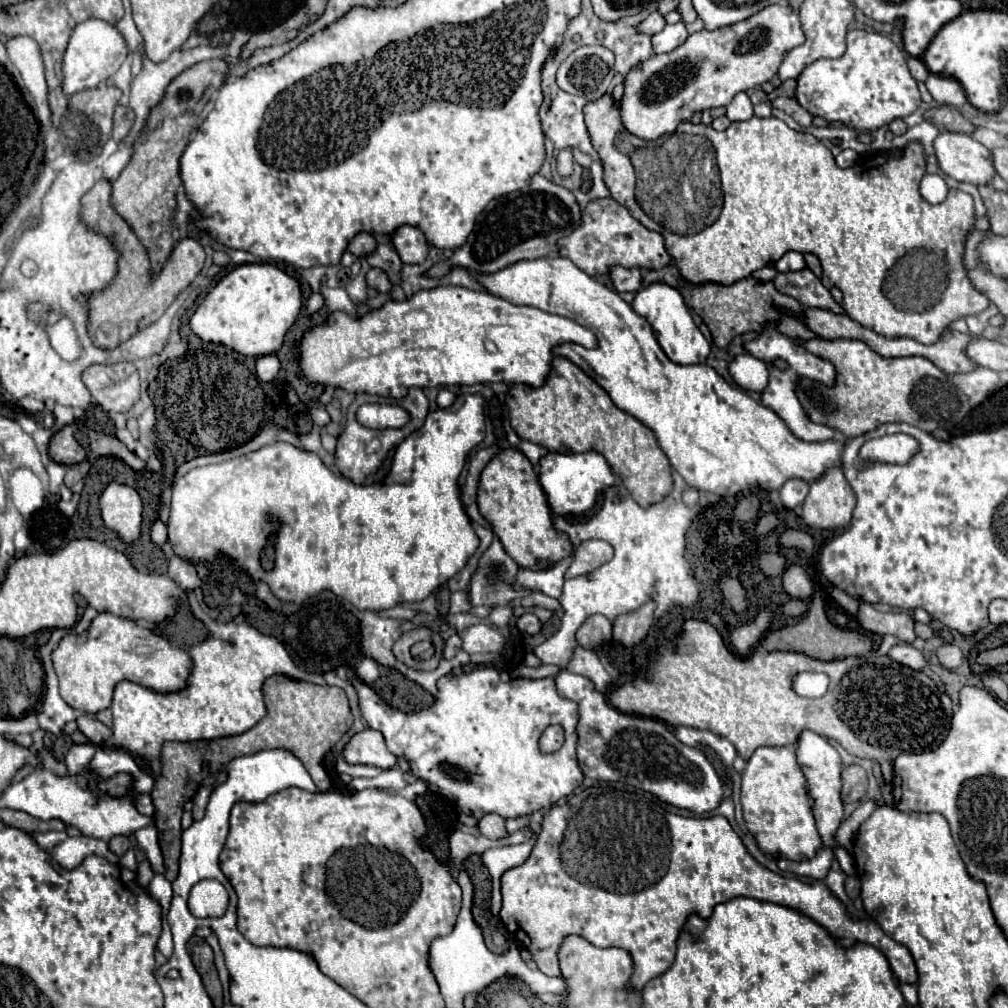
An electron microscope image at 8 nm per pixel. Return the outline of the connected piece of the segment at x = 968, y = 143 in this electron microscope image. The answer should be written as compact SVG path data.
M939 134L935 140L935 154L941 170L959 182L983 186L991 184L997 174L991 164L991 152L969 134Z

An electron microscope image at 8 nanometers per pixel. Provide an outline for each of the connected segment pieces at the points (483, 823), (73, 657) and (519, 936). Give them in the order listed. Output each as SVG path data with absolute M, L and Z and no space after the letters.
M487 814L479 820L477 824L479 832L491 840L497 840L497 838L503 838L507 836L507 830L505 830L505 824L503 824L503 818L499 814Z
M101 612L83 634L61 638L51 662L59 678L59 694L77 710L95 714L111 704L113 688L121 680L133 680L155 692L175 692L185 686L191 670L191 658L185 650L171 646L169 640L137 626L133 620Z
M589 786L579 794L573 794L567 804L553 806L543 816L541 832L527 862L507 870L501 876L501 894L503 908L499 916L505 928L519 942L519 946L531 952L537 968L547 976L561 976L557 960L561 938L567 934L579 934L599 948L619 946L629 950L635 964L629 986L641 990L651 978L667 972L673 964L677 936L691 912L707 918L715 904L727 902L735 896L749 896L755 900L789 906L813 918L817 924L825 926L841 946L867 942L879 948L901 982L917 982L917 968L909 950L889 938L875 920L853 922L847 916L845 906L821 882L807 884L799 878L785 878L761 866L723 816L685 818L665 810L657 812L645 802L643 796L609 786Z

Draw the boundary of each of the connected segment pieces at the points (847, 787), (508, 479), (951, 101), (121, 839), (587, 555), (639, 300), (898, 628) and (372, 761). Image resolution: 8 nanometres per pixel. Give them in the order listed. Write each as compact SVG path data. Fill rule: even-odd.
M851 764L843 768L843 776L841 776L843 788L841 788L841 798L845 802L855 802L855 800L863 800L865 792L867 792L867 774L861 766Z
M503 448L499 450L483 468L481 478L479 478L479 490L477 490L477 506L481 516L493 526L493 532L499 536L499 540L503 542L503 548L507 550L507 554L519 562L521 568L537 568L543 564L553 564L565 556L571 554L571 544L569 540L559 534L553 528L553 520L551 520L551 512L545 500L545 494L537 482L537 474L533 464L527 460L527 456L517 450L517 448Z
M931 74L927 78L927 90L931 92L931 96L939 102L939 104L949 104L949 106L961 106L965 104L965 92L961 88L961 84L955 78L947 78L947 76L939 76L939 74Z
M115 836L115 838L109 840L109 850L111 850L113 854L117 854L119 858L129 850L129 846L131 846L131 842L129 842L127 836Z
M587 540L583 542L577 552L575 552L575 560L569 566L569 570L565 572L565 578L575 578L581 574L589 574L591 570L599 568L601 564L605 564L607 560L611 560L613 556L613 548L603 542L603 540Z
M661 282L649 284L649 286L641 286L635 292L635 298L631 302L631 308L643 316L645 320L649 320L655 338L659 342L659 346L663 348L663 352L677 364L705 364L707 356L709 356L709 342L705 340L705 336L701 334L701 330L695 326L681 294Z
M861 602L857 620L865 630L875 634L893 634L903 642L913 642L917 638L913 630L915 620L905 612L879 612L871 604Z
M365 728L361 732L357 732L343 750L343 758L349 764L369 764L369 766L377 766L377 768L393 768L397 762L397 756L393 756L387 750L387 744L383 740L383 734L373 730L373 728Z

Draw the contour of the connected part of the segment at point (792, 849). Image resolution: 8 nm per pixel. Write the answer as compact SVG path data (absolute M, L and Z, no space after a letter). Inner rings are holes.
M763 746L753 752L743 770L741 804L745 824L765 854L777 854L789 860L809 860L823 848L811 814L813 800L807 796L805 776L795 762L793 746Z

